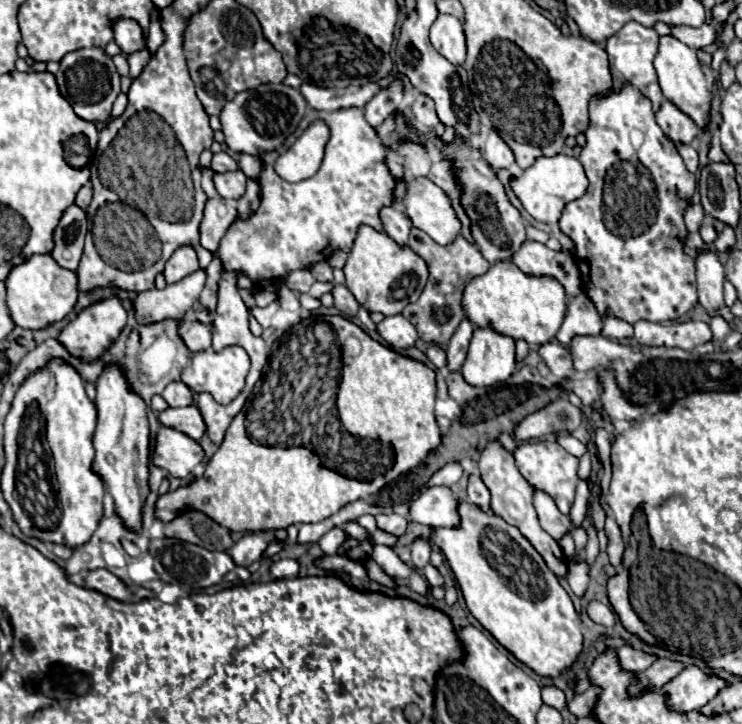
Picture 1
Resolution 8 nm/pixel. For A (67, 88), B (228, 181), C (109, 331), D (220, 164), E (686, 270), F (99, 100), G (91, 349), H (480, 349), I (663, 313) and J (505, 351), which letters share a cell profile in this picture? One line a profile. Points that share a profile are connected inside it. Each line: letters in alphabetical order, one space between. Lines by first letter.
A F
B
C G
D
E I
H J

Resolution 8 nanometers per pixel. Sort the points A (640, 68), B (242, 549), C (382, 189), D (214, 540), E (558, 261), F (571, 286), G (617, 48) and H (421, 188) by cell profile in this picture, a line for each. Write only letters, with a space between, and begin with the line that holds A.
A G
B
C
D
E F
H

